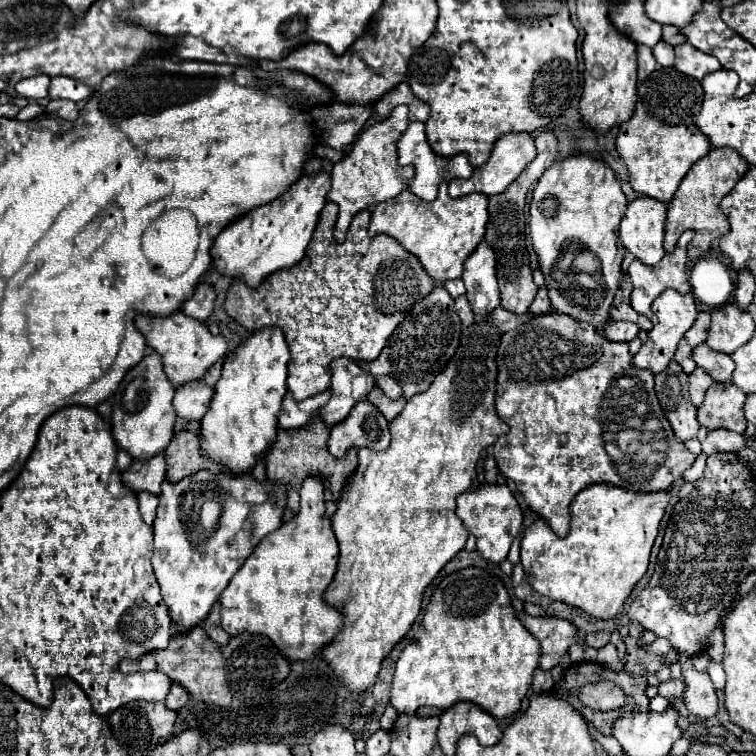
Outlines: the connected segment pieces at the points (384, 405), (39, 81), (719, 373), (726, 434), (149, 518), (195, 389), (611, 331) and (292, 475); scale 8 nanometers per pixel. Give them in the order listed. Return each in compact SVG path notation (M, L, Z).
M374 387L374 389L368 393L368 401L374 403L388 421L392 421L392 419L404 409L404 405L406 405L406 399L404 399L404 397L396 399L396 401L394 401L394 399L388 399L388 397L382 393L382 389L378 389L378 387Z
M26 77L16 83L16 93L26 99L44 99L48 95L48 77Z
M706 343L698 345L692 353L694 361L698 367L706 369L714 381L720 381L720 383L728 383L730 377L732 377L732 371L734 371L734 361L730 355L726 353L718 353L718 351L712 351Z
M714 429L702 441L702 451L706 455L712 453L738 453L746 445L744 433L734 433L730 429Z
M142 491L142 493L138 493L138 499L140 499L142 519L144 519L148 525L152 525L154 517L156 517L156 507L158 507L158 495L148 493L148 491Z
M190 381L176 389L174 395L174 409L178 417L186 421L200 421L210 407L212 387L204 385L204 381Z
M610 321L604 327L604 337L608 341L632 341L638 335L638 325L630 321Z
M314 415L308 425L298 427L298 429L278 429L276 441L272 443L270 451L266 453L266 477L272 481L280 481L288 489L288 507L292 511L298 511L298 493L300 485L306 477L314 475L320 481L324 481L326 489L326 499L338 501L342 485L346 477L356 469L358 459L356 459L356 449L350 449L342 459L336 459L328 453L326 449L326 439L328 439L328 425L320 419L320 415Z

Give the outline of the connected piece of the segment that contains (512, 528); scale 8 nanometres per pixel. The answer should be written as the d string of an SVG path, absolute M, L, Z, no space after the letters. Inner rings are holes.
M480 483L478 487L464 491L462 495L458 495L456 499L456 515L462 519L464 527L476 537L478 543L478 553L494 563L500 563L502 559L506 559L508 549L512 539L518 535L524 513L516 501L516 497L512 495L512 491L508 489L508 485L498 485L498 483Z

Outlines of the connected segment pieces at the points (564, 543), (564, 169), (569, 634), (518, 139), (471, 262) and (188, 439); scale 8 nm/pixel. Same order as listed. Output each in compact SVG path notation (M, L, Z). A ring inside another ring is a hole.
M598 483L588 485L572 501L570 507L572 519L566 537L558 537L556 533L552 533L544 517L538 517L526 527L522 537L520 563L528 575L528 583L538 593L574 605L596 619L612 619L622 609L630 591L644 577L648 569L650 551L658 535L658 527L664 517L664 509L668 501L670 501L670 491L634 493L630 489L622 489L616 485L598 485Z
M590 153L564 157L544 171L530 201L530 235L546 277L550 307L554 313L588 321L596 329L600 329L598 325L610 321L608 309L622 279L624 249L618 249L618 225L626 213L626 207L628 201L620 189L620 181L614 169L600 159L594 159Z
M518 615L522 625L540 641L542 655L540 655L540 669L550 671L560 663L560 657L568 653L570 645L576 643L576 625L568 619L560 617L532 617L532 615Z
M506 133L494 143L490 159L484 165L476 167L472 177L450 181L448 193L450 193L450 197L462 197L466 193L474 193L474 191L484 193L484 195L498 195L502 191L506 191L506 187L526 169L526 165L534 157L536 157L536 147L534 147L534 137L530 133Z
M482 241L464 261L462 281L472 311L490 315L500 305L500 289L496 277L496 253L490 243Z
M192 431L176 433L170 441L170 445L166 447L166 479L180 481L182 477L196 473L198 469L222 471L226 467L204 455L200 435L192 433Z

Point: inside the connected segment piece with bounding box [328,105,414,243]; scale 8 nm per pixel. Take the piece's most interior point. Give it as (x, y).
(369, 174)

